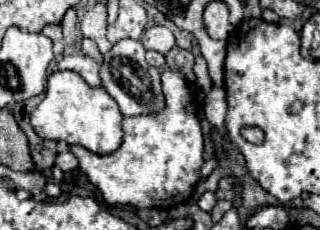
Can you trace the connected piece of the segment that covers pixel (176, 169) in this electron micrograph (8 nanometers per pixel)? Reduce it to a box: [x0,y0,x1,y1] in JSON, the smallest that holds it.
[68,70,204,210]

